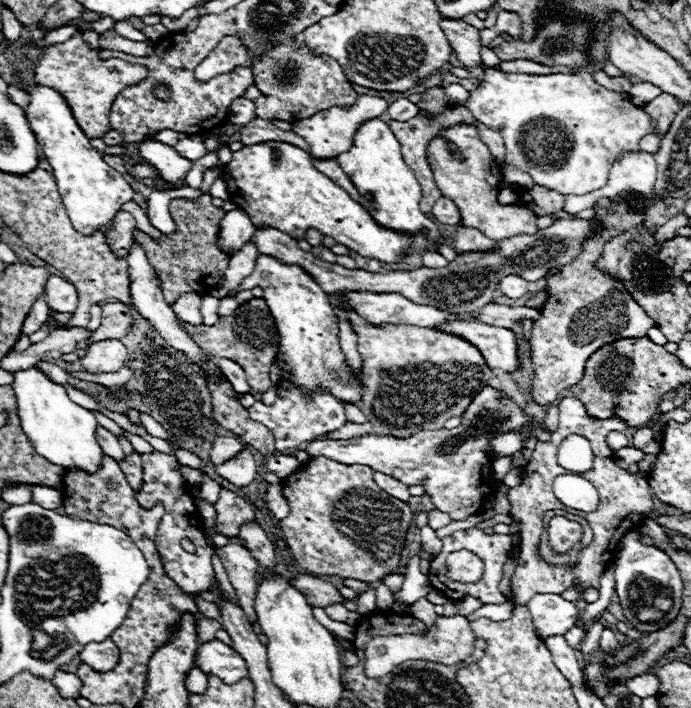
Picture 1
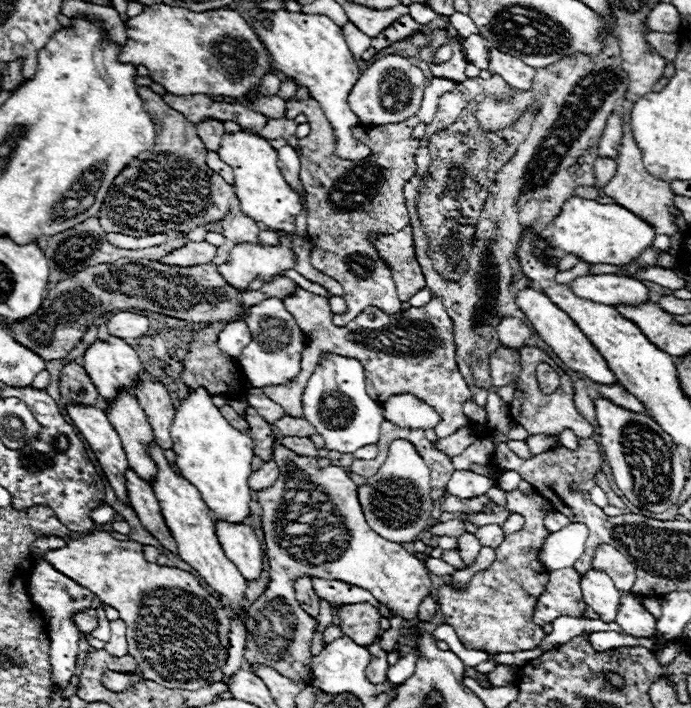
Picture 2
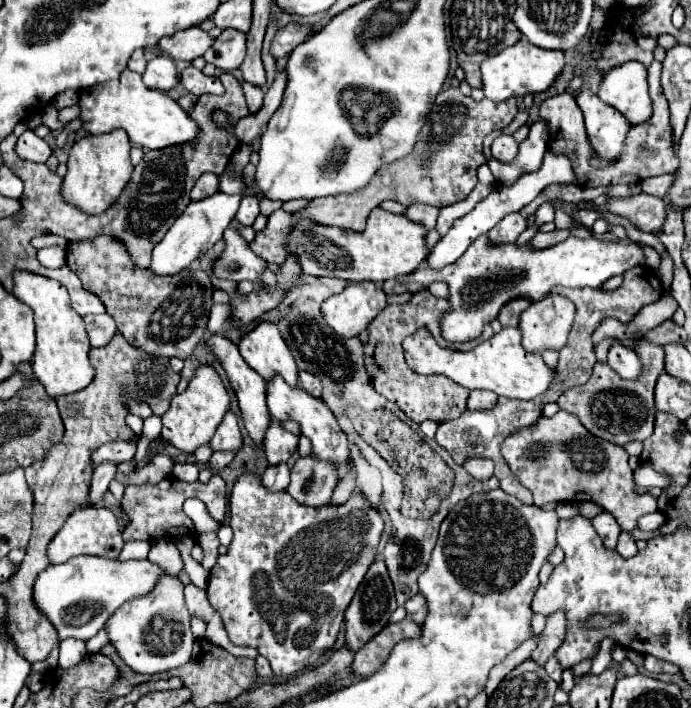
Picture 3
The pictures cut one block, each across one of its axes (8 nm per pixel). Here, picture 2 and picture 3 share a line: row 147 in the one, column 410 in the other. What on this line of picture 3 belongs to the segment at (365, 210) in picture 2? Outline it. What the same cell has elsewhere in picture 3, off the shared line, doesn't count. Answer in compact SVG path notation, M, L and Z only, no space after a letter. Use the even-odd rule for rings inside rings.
M428 290L416 292L412 296L412 300L408 304L392 304L386 306L370 324L370 336L362 338L366 340L364 344L364 360L366 360L366 370L372 378L372 384L376 388L376 392L380 392L382 396L386 396L390 402L394 402L400 410L406 412L406 416L420 424L424 420L434 420L438 423L446 422L446 420L456 420L464 410L466 410L466 398L470 394L468 388L462 388L460 384L444 378L444 376L420 376L416 372L412 372L404 360L404 350L402 350L402 340L408 334L414 334L418 328L428 328L438 345L442 348L450 348L458 351L469 351L479 342L490 338L494 334L492 326L486 324L484 332L480 334L478 339L465 343L449 343L441 335L440 321L444 316L443 312L450 309L449 303L442 298L434 298Z

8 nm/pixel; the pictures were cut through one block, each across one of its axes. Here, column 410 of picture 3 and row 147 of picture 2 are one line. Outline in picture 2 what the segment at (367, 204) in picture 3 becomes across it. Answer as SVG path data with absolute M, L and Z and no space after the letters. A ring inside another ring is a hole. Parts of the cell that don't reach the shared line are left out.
M138 86L144 110L152 114L156 126L156 142L152 150L140 152L112 182L98 220L106 232L128 236L146 236L158 232L190 232L206 222L222 220L230 210L234 188L220 176L214 176L206 166L206 154L196 126L180 112L172 110L156 92Z

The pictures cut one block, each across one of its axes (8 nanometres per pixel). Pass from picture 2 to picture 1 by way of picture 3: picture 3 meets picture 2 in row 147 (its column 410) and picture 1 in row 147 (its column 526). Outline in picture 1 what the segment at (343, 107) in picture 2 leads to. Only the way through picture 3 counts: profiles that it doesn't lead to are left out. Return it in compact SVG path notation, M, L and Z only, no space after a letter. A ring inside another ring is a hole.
M374 118L364 122L354 136L352 148L340 154L336 162L342 166L342 170L348 174L350 182L358 190L360 206L364 206L364 210L368 210L368 214L372 214L372 218L380 226L404 234L426 232L426 238L430 242L438 242L442 238L438 224L420 210L420 184L402 160L400 144L384 120Z

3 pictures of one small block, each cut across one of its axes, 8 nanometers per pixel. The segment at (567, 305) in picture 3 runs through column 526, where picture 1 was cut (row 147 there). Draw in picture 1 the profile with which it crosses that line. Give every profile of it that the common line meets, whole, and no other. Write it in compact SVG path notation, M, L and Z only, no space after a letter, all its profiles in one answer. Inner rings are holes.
M360 94L352 106L348 106L348 108L334 106L334 108L322 110L322 112L318 112L318 114L314 114L312 118L294 122L292 130L306 140L312 158L318 158L318 160L336 158L336 154L342 154L342 152L346 152L346 150L352 146L352 138L354 138L354 134L356 134L360 122L366 122L368 118L378 118L380 114L386 112L386 108L388 108L388 102L386 102L386 100L376 98L376 96Z

